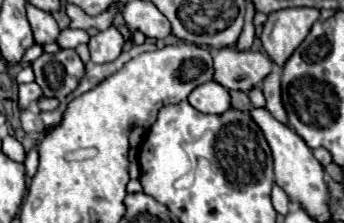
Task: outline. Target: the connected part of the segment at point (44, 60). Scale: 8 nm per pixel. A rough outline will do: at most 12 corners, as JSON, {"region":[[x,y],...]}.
{"region":[[76,50],[42,54],[32,70],[44,96],[62,102],[84,76]]}

